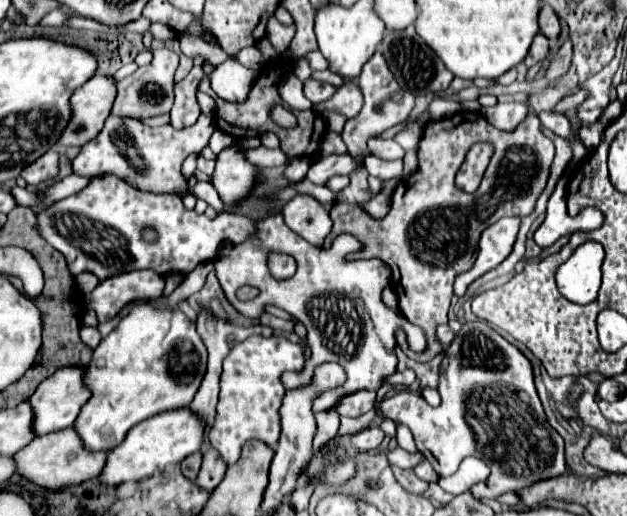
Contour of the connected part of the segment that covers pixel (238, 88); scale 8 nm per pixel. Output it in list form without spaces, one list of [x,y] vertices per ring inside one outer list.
[[[230,59],[218,65],[216,71],[210,75],[212,89],[216,89],[216,95],[232,103],[240,103],[248,99],[254,79],[256,79],[256,71],[240,65],[238,61],[230,61]]]

